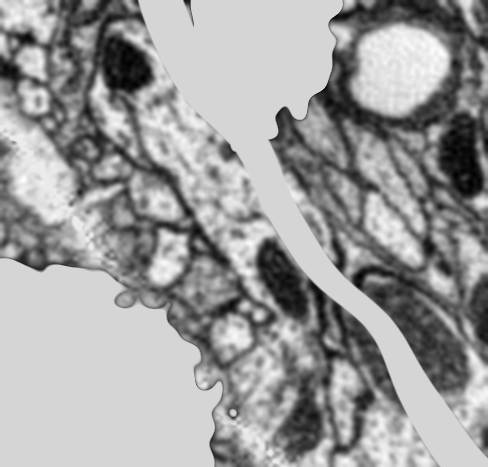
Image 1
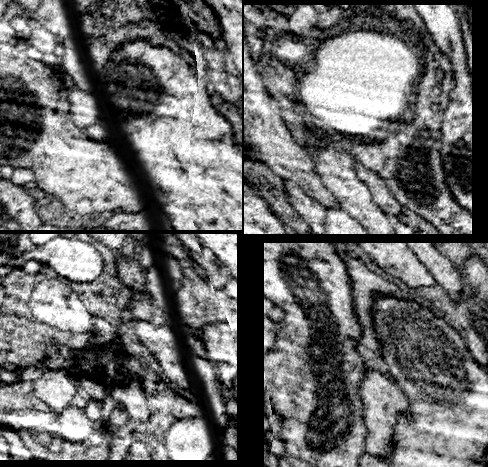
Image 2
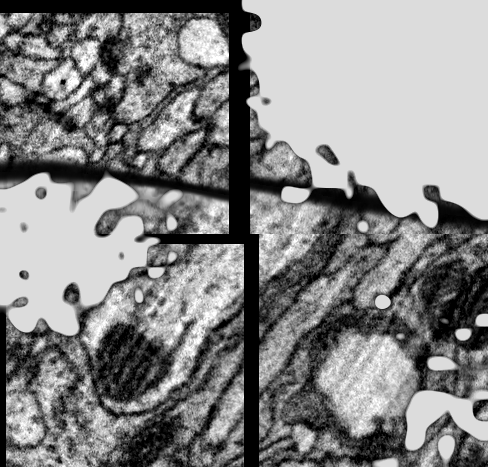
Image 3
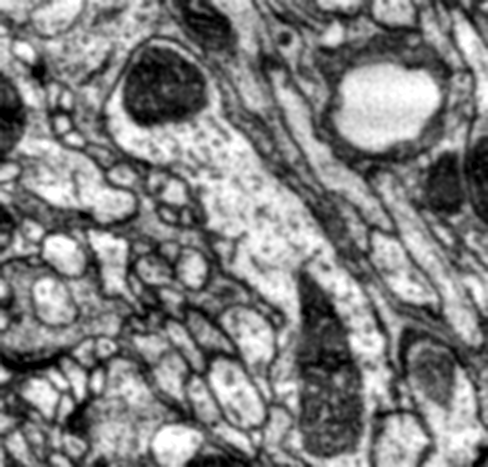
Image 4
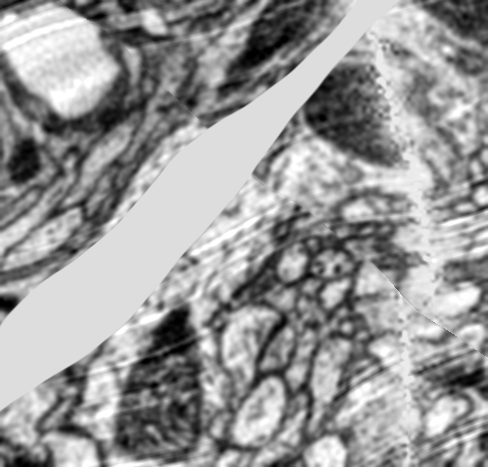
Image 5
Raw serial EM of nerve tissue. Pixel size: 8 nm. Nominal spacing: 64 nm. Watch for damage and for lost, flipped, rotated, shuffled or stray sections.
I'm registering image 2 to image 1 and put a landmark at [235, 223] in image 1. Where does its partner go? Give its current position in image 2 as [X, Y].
[223, 212]

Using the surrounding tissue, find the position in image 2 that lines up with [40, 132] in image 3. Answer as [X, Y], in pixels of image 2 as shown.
[37, 344]

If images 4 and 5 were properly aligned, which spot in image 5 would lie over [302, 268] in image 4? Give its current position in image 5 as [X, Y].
[193, 270]

